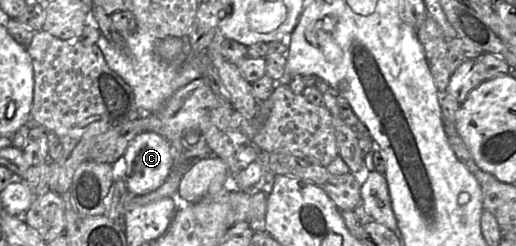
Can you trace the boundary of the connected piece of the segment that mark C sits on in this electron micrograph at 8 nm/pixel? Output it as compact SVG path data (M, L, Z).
M144 131L128 145L125 160L124 182L132 195L146 195L158 189L175 166L170 141L156 132Z

